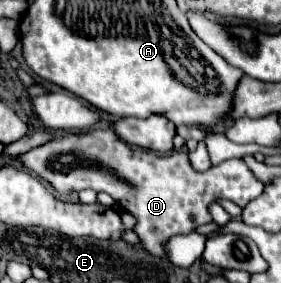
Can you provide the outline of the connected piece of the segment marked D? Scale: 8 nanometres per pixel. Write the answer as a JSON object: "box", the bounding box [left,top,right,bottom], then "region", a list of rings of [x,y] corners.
{"box":[18,129,264,257],"region":[[[94,129],[66,139],[54,139],[42,147],[22,153],[18,163],[26,171],[32,171],[40,179],[48,181],[60,195],[78,193],[80,185],[82,189],[94,189],[98,193],[108,193],[112,199],[122,199],[120,205],[138,219],[134,231],[140,235],[144,247],[158,257],[164,255],[162,245],[172,235],[192,233],[198,225],[210,223],[212,217],[208,213],[208,205],[216,199],[230,199],[238,207],[246,207],[264,191],[264,185],[242,159],[228,159],[200,173],[192,169],[186,151],[160,155],[134,149],[118,139],[110,129]]]}

